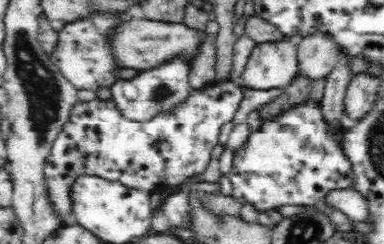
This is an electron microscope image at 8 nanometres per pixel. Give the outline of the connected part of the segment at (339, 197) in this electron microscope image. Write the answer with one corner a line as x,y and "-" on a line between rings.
350,187
346,189
333,189
322,199
323,205
334,210
342,211
353,222
366,222
367,201

